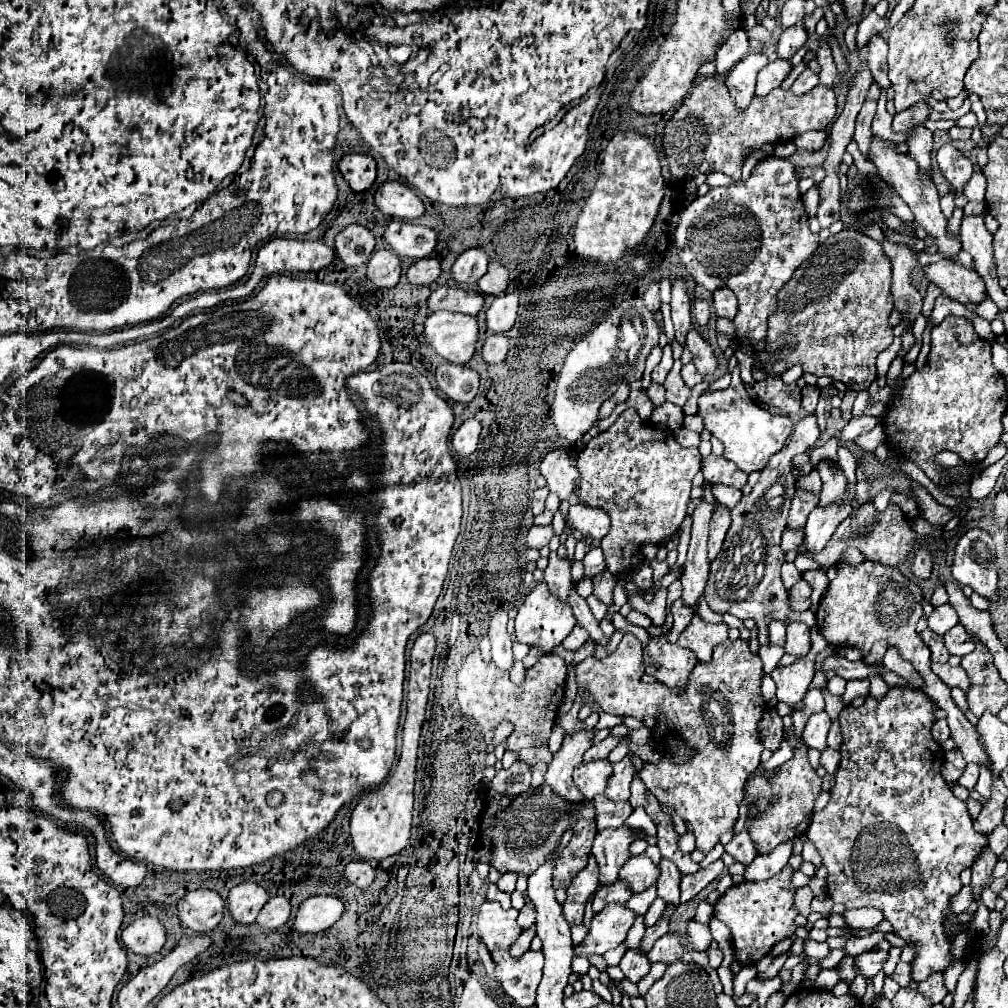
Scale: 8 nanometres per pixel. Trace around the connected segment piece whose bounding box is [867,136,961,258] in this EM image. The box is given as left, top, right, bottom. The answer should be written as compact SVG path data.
M877 136L871 138L871 148L869 148L869 154L867 156L877 166L879 178L883 182L887 182L889 186L893 186L897 190L897 194L903 198L903 202L911 208L911 212L915 214L915 224L921 224L925 228L925 232L935 238L937 248L939 248L939 254L949 256L949 258L955 256L961 250L961 242L947 238L947 218L939 210L939 194L937 194L937 188L931 182L931 178L923 178L923 174L919 174L917 162L913 158L909 158L907 154L897 152L893 144L887 144L885 140L881 140Z

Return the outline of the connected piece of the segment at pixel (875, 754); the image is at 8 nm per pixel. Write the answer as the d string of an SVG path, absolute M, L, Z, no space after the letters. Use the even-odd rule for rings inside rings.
M893 686L889 688L889 692L877 700L873 696L867 696L865 704L861 708L853 708L853 706L845 706L843 712L839 714L839 724L841 724L841 736L843 736L843 746L841 746L841 766L835 774L835 786L831 790L831 800L827 804L827 808L821 814L813 814L807 836L809 840L817 846L821 858L823 858L823 866L829 872L827 878L827 892L831 894L831 898L835 902L843 902L847 908L863 908L863 906L879 906L879 910L885 914L885 920L889 920L897 932L897 936L911 940L913 948L917 950L917 958L913 960L913 980L919 982L919 978L927 978L933 972L945 970L955 956L951 954L951 946L953 946L953 938L945 936L945 916L949 914L949 898L953 894L959 892L961 882L959 882L959 874L970 868L979 854L983 852L983 846L987 846L987 836L979 834L973 830L973 822L971 816L967 812L965 802L961 802L959 798L953 796L953 792L949 790L947 782L941 776L941 766L945 762L943 758L943 748L933 740L931 736L931 726L937 722L935 718L935 710L937 706L925 696L921 694L919 688L911 688L911 686Z

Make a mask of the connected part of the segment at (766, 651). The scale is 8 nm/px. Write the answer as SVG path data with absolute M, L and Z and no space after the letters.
M777 645L760 646L758 655L763 662L764 673L770 674L776 668L778 661L785 655L785 650Z

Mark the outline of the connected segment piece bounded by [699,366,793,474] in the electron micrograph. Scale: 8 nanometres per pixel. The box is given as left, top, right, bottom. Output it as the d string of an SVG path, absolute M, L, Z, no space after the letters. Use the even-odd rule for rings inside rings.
M739 366L733 370L733 384L727 390L719 390L713 394L703 392L699 396L699 416L703 418L705 430L709 430L715 438L719 438L725 444L725 458L735 462L737 468L747 474L755 470L761 472L769 464L769 458L785 446L793 430L791 416L771 414L755 404L755 400L743 386Z

